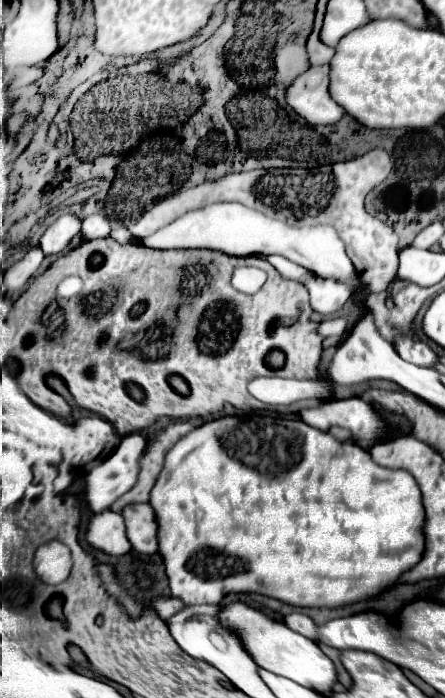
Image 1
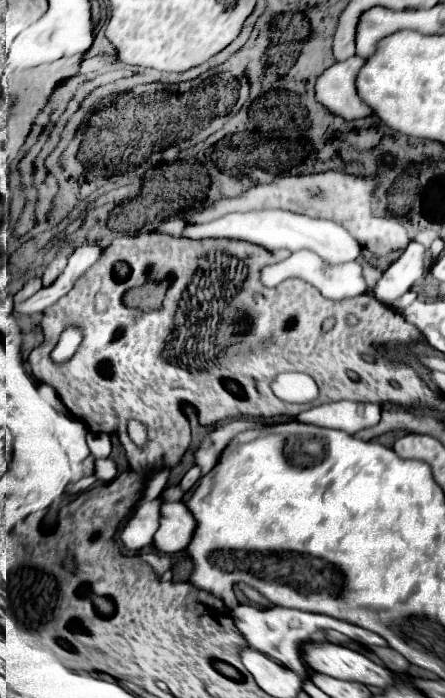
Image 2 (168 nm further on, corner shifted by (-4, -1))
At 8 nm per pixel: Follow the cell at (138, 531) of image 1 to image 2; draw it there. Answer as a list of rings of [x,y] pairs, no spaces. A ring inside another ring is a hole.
[[[166,502],[162,506],[160,528],[154,534],[154,546],[162,554],[176,554],[188,548],[196,530],[196,520],[182,502]]]

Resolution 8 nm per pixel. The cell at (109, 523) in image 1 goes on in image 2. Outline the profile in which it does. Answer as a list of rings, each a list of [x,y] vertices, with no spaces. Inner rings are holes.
[[[164,496],[138,506],[132,518],[126,522],[120,538],[128,550],[142,550],[150,546],[154,540],[154,532],[158,530],[160,522],[160,508],[164,504]]]

